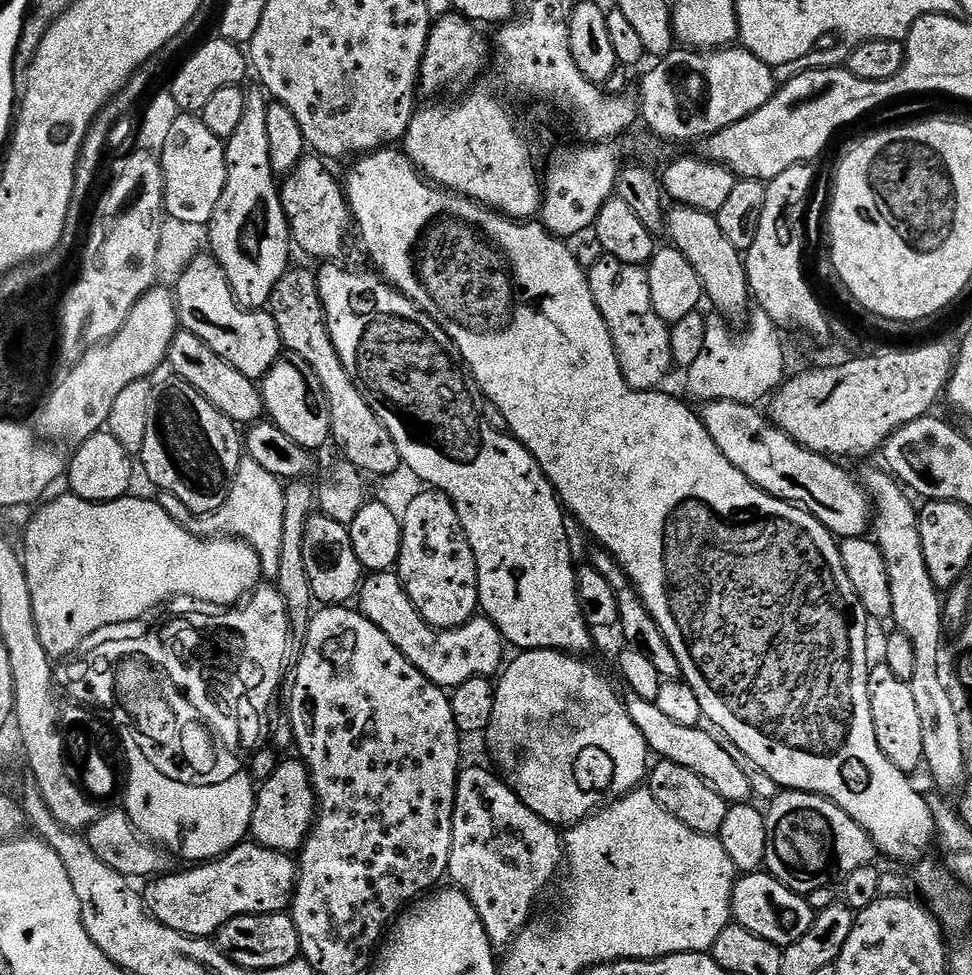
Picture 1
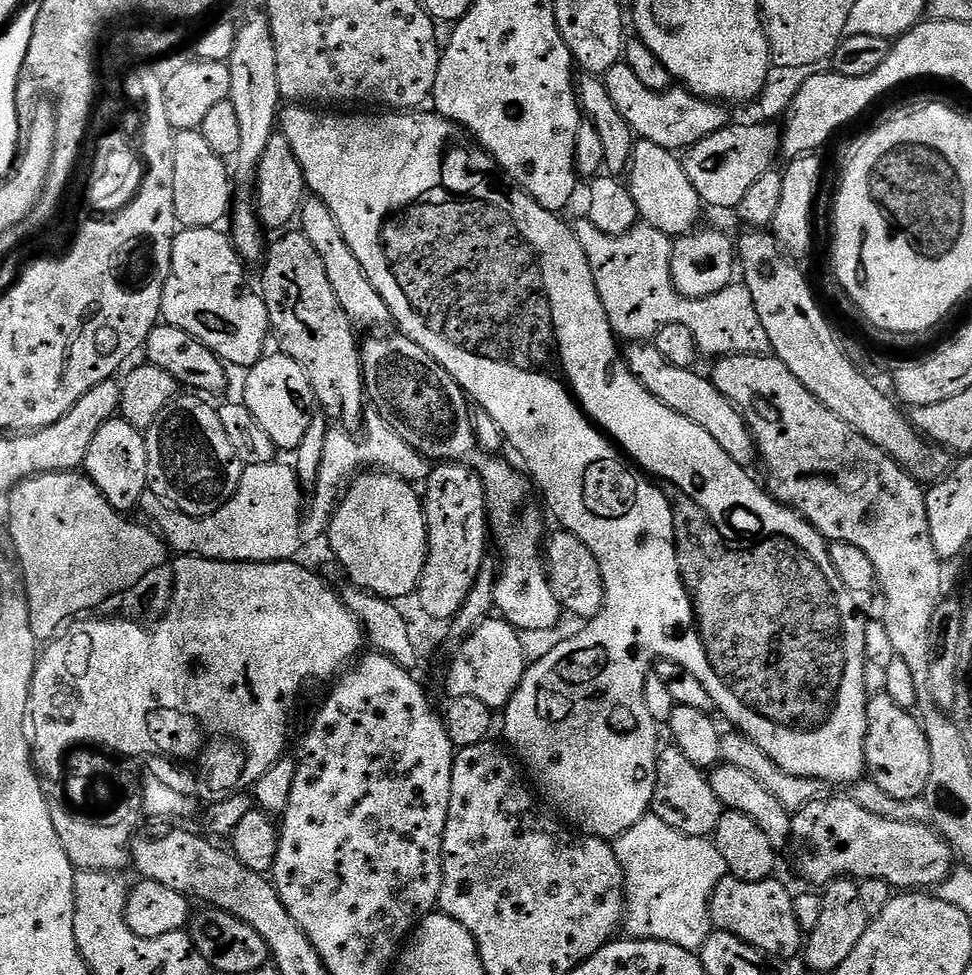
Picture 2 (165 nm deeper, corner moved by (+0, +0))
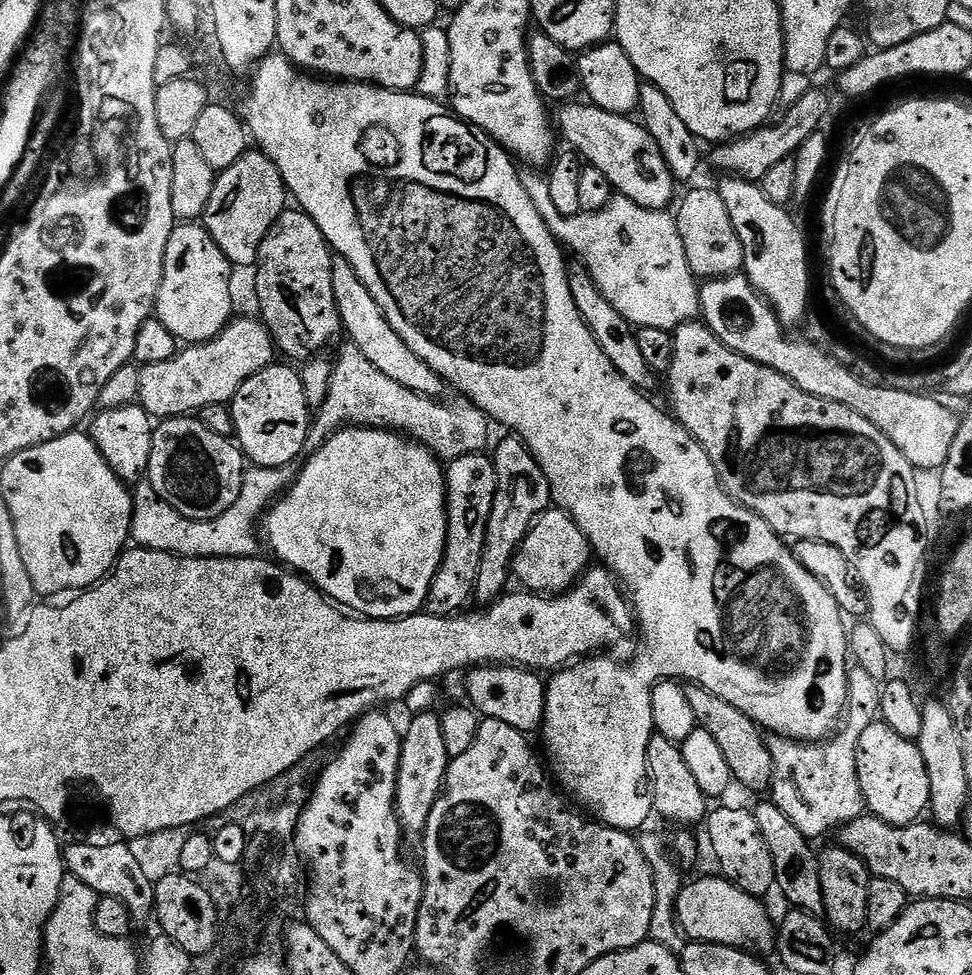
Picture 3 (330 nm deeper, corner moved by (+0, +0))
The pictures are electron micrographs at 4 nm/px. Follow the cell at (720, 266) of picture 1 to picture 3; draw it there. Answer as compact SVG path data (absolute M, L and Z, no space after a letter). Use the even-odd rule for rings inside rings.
M568 102L563 105L558 116L558 132L569 149L580 157L585 165L602 170L606 178L610 178L610 186L619 195L630 202L642 206L646 210L665 211L668 203L678 196L676 176L666 166L666 158L662 158L662 150L658 150L658 142L650 138L650 134L632 116L610 114L606 110L589 106L587 103Z

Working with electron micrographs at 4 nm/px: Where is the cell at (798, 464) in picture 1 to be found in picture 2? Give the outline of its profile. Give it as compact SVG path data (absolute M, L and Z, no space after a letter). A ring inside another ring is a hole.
M652 342L629 343L622 355L628 363L630 374L634 374L634 378L638 378L638 382L642 382L642 386L646 386L646 390L658 398L658 402L670 406L670 410L682 414L682 418L690 418L690 422L702 426L702 430L706 430L706 434L710 434L710 438L714 438L714 442L718 442L718 446L722 446L722 450L726 450L734 462L748 466L752 459L757 459L756 441L752 439L747 422L730 398L726 398L726 394L722 394L722 390L718 390L707 375L699 376L698 371L691 368L670 366L670 362L658 354Z

